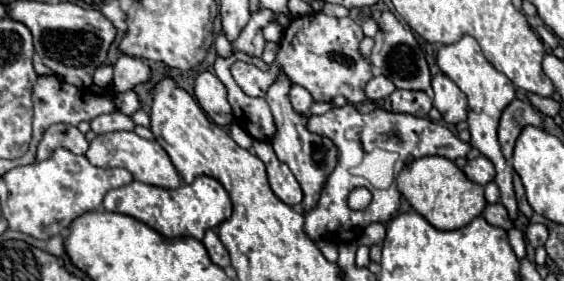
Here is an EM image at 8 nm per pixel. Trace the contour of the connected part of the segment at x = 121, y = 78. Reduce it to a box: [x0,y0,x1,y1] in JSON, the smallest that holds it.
[115,56,149,92]

